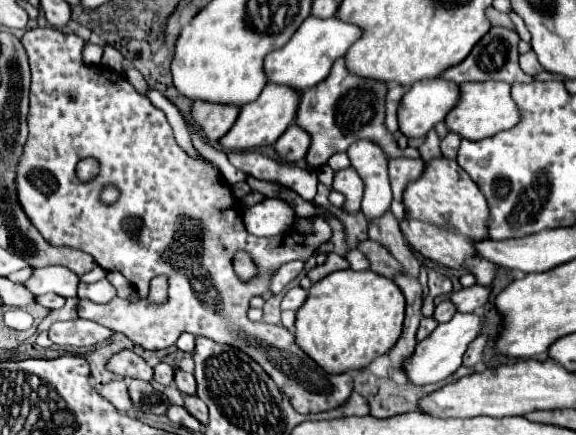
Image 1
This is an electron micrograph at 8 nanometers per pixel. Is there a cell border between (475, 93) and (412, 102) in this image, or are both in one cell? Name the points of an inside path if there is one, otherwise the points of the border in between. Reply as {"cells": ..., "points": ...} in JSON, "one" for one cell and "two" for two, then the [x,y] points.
{"cells":"two","points":[[445,121],[445,117],[450,113],[450,110],[453,110],[453,107],[457,105],[458,98],[460,97],[460,91],[458,90],[459,85]]}

